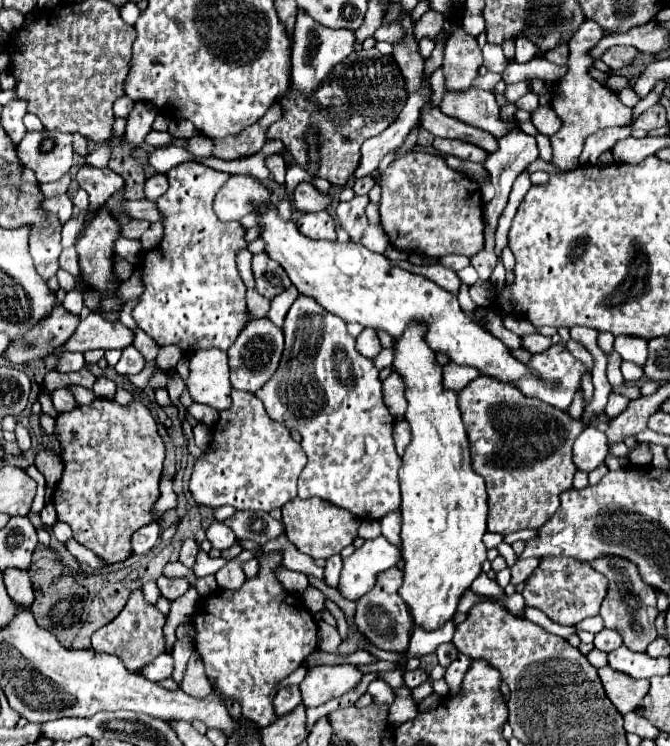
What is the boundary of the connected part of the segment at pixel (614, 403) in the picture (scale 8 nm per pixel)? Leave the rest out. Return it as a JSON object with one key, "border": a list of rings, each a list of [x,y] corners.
{"border":[[[611,393],[609,395],[609,403],[607,403],[607,407],[605,407],[605,413],[607,413],[607,417],[611,419],[611,417],[617,417],[627,405],[629,405],[629,397],[625,397],[625,395],[617,395],[617,393]]]}

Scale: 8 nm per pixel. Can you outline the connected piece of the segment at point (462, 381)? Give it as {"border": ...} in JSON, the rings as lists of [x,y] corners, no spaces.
{"border":[[[447,363],[443,367],[443,385],[445,389],[453,389],[453,391],[461,391],[463,387],[467,387],[467,383],[471,383],[477,377],[475,369],[467,369],[467,367],[459,367],[455,363]]]}

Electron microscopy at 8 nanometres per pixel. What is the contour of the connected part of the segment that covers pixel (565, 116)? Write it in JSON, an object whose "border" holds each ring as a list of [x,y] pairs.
{"border":[[[587,19],[579,31],[571,37],[569,43],[569,61],[567,61],[567,73],[553,83],[551,87],[551,109],[557,113],[561,119],[561,129],[550,137],[552,148],[552,164],[561,170],[568,171],[579,166],[579,155],[583,151],[583,143],[589,135],[597,133],[599,129],[605,127],[615,127],[615,125],[627,125],[631,121],[631,111],[625,107],[615,91],[607,89],[599,81],[595,81],[589,75],[589,69],[595,63],[595,57],[591,57],[591,49],[605,37],[605,31],[591,19]]]}

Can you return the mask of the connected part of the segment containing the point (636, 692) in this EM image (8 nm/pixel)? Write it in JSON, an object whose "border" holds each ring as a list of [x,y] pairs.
{"border":[[[609,667],[599,669],[599,679],[605,687],[607,697],[611,699],[611,703],[617,707],[617,711],[621,715],[625,715],[629,711],[635,711],[639,701],[649,691],[649,681],[647,679],[633,679],[629,675],[613,671]]]}

